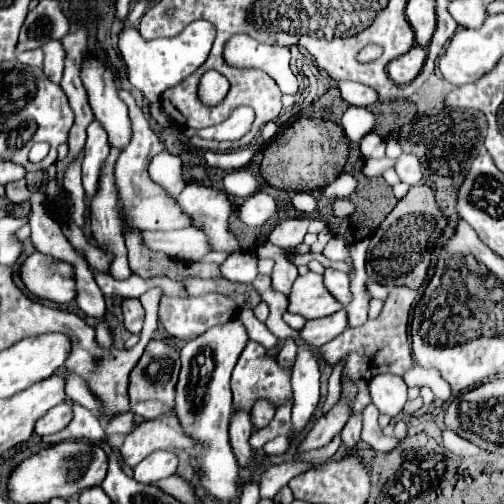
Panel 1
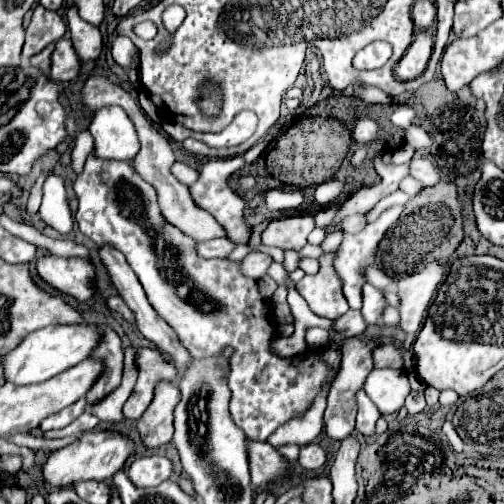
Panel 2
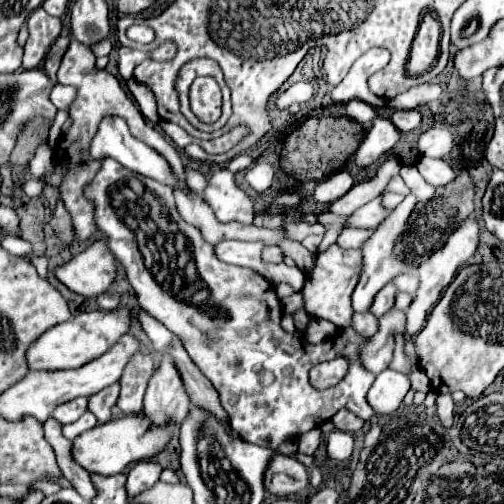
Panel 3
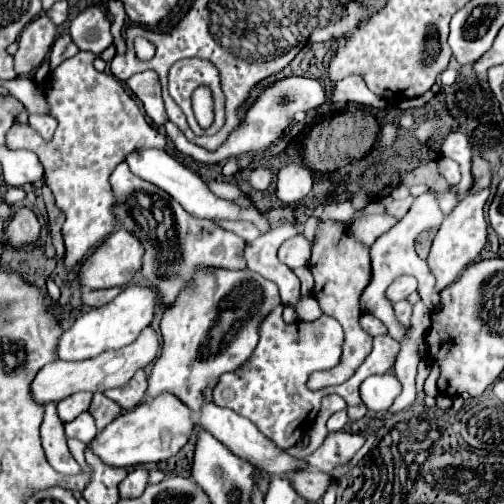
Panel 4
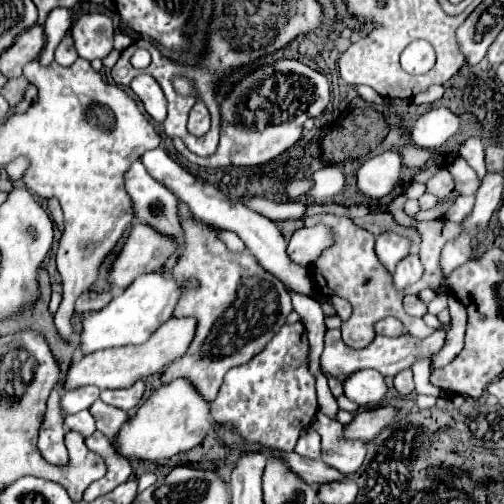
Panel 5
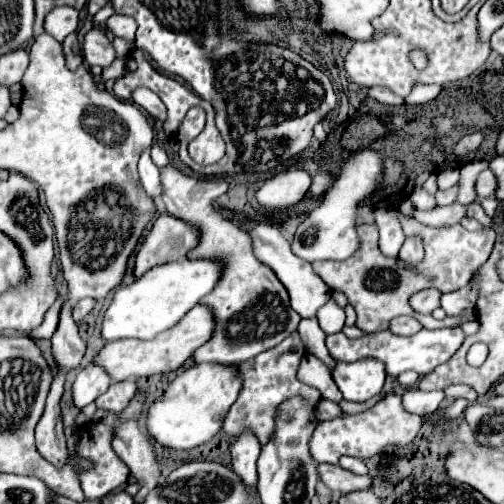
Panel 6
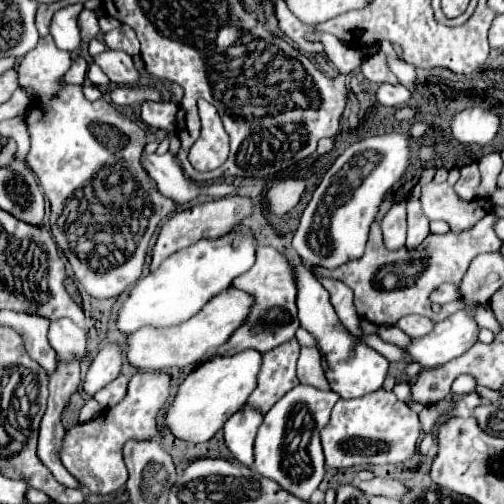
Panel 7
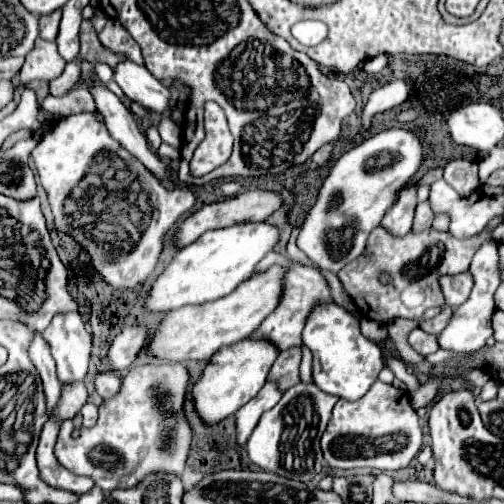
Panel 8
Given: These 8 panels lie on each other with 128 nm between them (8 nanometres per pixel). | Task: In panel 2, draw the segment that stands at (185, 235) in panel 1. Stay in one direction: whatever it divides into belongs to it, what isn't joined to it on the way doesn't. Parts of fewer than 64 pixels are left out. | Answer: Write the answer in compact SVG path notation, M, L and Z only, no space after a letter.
M216 238L210 242L198 244L196 248L198 248L200 256L204 256L204 258L228 258L230 252L236 248L236 244L228 238Z

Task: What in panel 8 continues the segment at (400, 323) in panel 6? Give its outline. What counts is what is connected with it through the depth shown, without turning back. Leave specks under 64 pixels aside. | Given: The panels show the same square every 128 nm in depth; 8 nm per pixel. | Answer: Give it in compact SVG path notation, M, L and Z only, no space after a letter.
M444 306L444 308L440 310L440 314L438 314L438 316L434 316L432 320L428 320L428 322L420 322L420 328L422 328L422 330L426 330L428 334L436 334L436 336L438 336L438 334L446 328L446 324L450 322L452 314L454 314L454 308Z

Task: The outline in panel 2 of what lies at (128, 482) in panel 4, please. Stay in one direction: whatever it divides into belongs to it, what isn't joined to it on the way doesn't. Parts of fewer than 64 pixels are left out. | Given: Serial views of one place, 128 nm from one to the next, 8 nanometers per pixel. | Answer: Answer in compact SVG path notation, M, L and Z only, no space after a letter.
M144 456L130 464L128 478L136 488L158 486L172 474L172 462L164 456Z

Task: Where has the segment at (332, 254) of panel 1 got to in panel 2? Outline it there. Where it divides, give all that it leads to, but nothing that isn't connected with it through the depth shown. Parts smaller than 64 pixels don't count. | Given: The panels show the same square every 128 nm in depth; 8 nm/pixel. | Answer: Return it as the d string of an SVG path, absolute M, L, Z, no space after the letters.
M392 206L386 212L382 212L382 216L376 222L368 224L362 232L344 234L344 242L338 248L338 252L336 252L336 270L340 270L340 278L344 280L344 296L346 296L346 300L348 300L352 310L360 310L360 306L362 306L362 286L368 282L366 276L364 276L364 268L376 264L378 244L382 242L384 234L392 228L392 224L398 222L402 212L404 212L404 206Z

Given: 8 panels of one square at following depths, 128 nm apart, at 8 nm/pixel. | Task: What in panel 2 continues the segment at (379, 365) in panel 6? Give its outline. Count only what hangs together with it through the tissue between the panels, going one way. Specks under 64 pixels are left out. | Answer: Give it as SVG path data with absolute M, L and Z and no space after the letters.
M376 368L368 376L364 384L364 392L378 406L382 416L394 414L404 406L404 400L410 394L408 374L392 368L382 368L382 370Z

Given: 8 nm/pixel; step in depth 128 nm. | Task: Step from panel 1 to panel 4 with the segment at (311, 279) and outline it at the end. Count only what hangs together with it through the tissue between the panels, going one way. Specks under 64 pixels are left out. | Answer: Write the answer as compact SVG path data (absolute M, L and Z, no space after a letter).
M320 220L316 226L312 246L312 260L310 260L310 272L314 276L314 298L320 302L320 308L324 314L336 318L340 326L344 328L344 346L342 346L342 362L340 366L326 370L326 372L314 372L308 380L308 388L318 390L324 386L336 386L342 384L352 376L352 372L362 364L362 360L372 350L372 336L366 336L366 332L360 326L360 316L364 314L360 308L360 296L366 290L368 282L372 280L372 266L370 266L370 248L356 240L342 222L336 220Z

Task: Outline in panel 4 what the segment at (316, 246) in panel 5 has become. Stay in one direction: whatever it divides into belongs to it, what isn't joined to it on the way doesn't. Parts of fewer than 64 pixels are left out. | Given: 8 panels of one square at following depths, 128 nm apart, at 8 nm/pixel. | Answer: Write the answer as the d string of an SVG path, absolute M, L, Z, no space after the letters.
M296 234L294 238L286 240L280 246L278 256L280 262L284 262L288 268L300 268L310 264L310 250L312 250L312 242L304 234Z

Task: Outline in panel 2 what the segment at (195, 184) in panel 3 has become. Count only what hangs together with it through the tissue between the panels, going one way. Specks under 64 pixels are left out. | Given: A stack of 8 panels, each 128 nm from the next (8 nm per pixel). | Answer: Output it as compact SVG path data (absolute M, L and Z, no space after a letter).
M176 162L176 164L172 166L172 174L174 174L180 182L184 182L184 184L188 184L188 186L198 180L198 172L196 172L192 166L184 164L184 162Z

